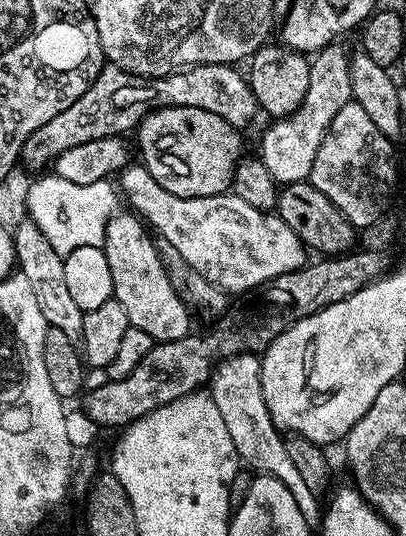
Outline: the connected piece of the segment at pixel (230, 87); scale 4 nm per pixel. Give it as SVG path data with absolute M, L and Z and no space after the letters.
M199 63L197 67L186 67L183 71L176 71L172 75L164 76L163 79L151 79L145 75L135 75L121 67L106 65L98 73L96 80L86 89L86 93L82 93L82 97L78 97L78 101L74 101L74 105L70 105L70 109L62 109L62 113L58 113L58 117L50 117L50 121L46 121L46 125L42 125L40 129L34 129L34 133L30 133L30 137L26 137L20 150L23 166L28 169L44 166L47 168L60 154L66 152L66 149L73 148L74 145L83 145L88 141L96 141L98 138L108 136L121 136L126 133L124 131L128 130L131 132L149 111L158 107L206 109L206 113L218 113L218 117L222 117L222 121L226 121L230 126L244 129L244 126L255 115L258 115L258 104L247 78L241 72L239 75L236 70L235 66L227 63Z

